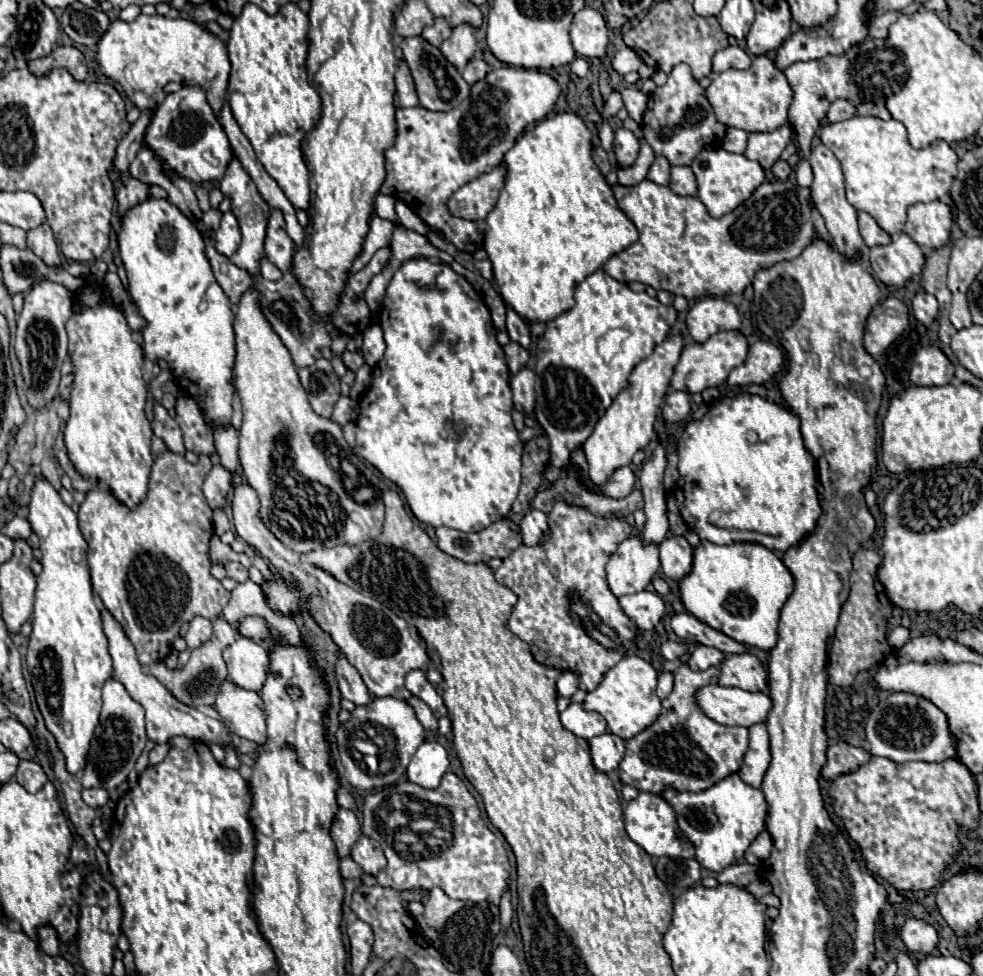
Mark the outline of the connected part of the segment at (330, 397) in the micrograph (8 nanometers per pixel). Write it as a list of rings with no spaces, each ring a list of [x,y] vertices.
[[[320,358],[312,366],[298,368],[300,382],[308,394],[312,410],[330,418],[336,400],[340,398],[340,378],[334,372],[330,360]]]

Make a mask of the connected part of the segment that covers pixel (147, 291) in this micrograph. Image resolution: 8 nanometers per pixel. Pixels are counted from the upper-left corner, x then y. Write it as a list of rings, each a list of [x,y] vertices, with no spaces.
[[[154,198],[136,204],[130,208],[120,222],[118,232],[118,246],[120,246],[120,258],[124,262],[124,268],[130,282],[130,294],[134,304],[138,306],[140,314],[148,320],[148,326],[144,328],[144,356],[148,360],[160,360],[164,358],[168,366],[172,368],[172,374],[176,376],[178,384],[188,392],[202,392],[206,396],[206,422],[212,424],[228,424],[232,416],[232,368],[236,358],[234,348],[234,330],[232,330],[232,304],[226,298],[222,290],[218,290],[216,278],[212,274],[210,262],[206,258],[206,238],[202,232],[190,222],[168,198]]]

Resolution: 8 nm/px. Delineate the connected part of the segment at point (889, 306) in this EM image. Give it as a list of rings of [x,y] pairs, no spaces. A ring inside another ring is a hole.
[[[886,298],[872,308],[864,330],[864,348],[870,356],[880,356],[908,326],[908,308],[898,298]]]

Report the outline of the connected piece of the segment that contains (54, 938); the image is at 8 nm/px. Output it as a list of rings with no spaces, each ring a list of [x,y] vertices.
[[[42,924],[42,926],[38,926],[36,934],[38,934],[38,946],[40,946],[40,950],[44,950],[50,956],[56,956],[58,954],[58,946],[60,946],[56,930],[50,924]]]

